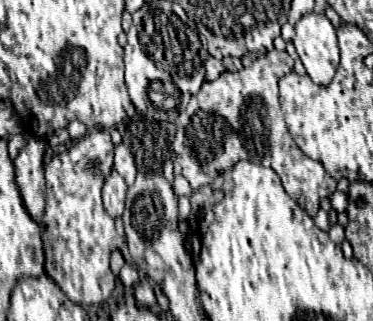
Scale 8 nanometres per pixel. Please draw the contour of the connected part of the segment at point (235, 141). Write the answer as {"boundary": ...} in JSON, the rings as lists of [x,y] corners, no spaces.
{"boundary":[[[274,49],[274,53],[268,53],[266,57],[256,59],[252,63],[252,67],[248,67],[248,69],[242,69],[238,73],[224,71],[218,79],[202,83],[200,93],[190,99],[188,107],[174,121],[176,139],[172,143],[172,149],[174,149],[174,153],[176,153],[176,157],[182,165],[182,173],[192,183],[192,189],[198,189],[202,185],[212,183],[218,173],[232,169],[242,159],[250,159],[252,163],[262,163],[262,159],[266,159],[268,165],[280,175],[286,193],[292,199],[296,199],[296,203],[310,217],[314,217],[318,213],[322,195],[324,195],[324,199],[332,197],[332,193],[336,191],[336,181],[326,173],[326,169],[318,161],[306,157],[298,149],[298,145],[294,143],[294,139],[292,139],[292,135],[286,127],[286,121],[284,121],[284,115],[282,115],[282,109],[280,109],[278,81],[280,81],[280,75],[286,75],[292,69],[294,69],[294,59],[286,51],[276,51]]]}

